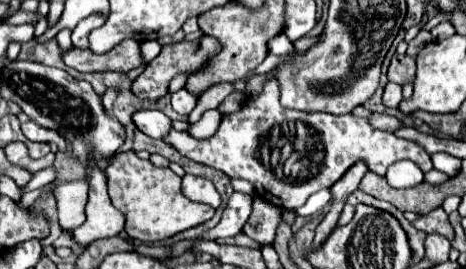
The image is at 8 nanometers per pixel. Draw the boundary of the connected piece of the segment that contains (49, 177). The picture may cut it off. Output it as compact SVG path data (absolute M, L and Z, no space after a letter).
M45 169L45 171L39 171L33 175L33 179L25 185L25 187L19 187L21 193L27 193L27 191L35 191L35 189L41 189L43 185L47 185L49 181L53 181L53 169Z

